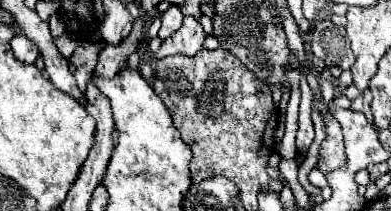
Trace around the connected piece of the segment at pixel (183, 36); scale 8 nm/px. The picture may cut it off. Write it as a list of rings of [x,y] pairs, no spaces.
[[[185,16],[183,18],[183,26],[167,40],[163,40],[161,50],[155,54],[157,58],[163,56],[171,56],[171,54],[185,54],[185,56],[195,56],[201,48],[203,48],[203,40],[205,40],[205,30],[203,26],[193,18],[193,16]]]

